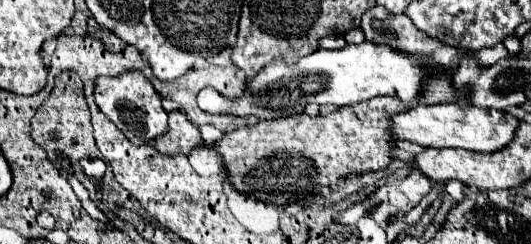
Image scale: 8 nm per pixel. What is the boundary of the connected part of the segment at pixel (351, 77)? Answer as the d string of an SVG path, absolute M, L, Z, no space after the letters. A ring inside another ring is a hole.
M364 41L360 45L346 45L338 51L318 49L292 65L286 65L284 61L272 61L264 69L260 69L256 77L246 81L248 97L228 99L222 97L216 89L206 87L198 93L198 107L212 115L230 113L234 117L254 115L258 119L282 119L304 113L302 109L308 103L344 107L368 101L378 95L390 95L404 103L410 103L418 101L424 77L426 69L416 63L416 57L394 51L386 45L374 45L370 41Z

